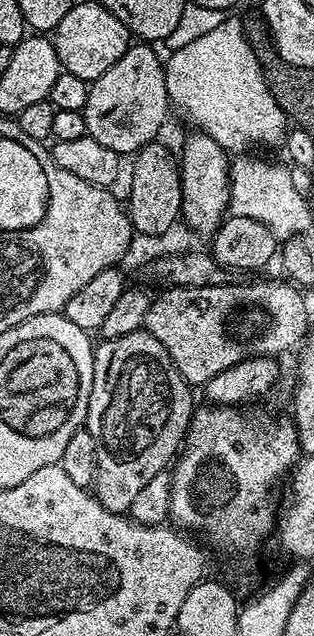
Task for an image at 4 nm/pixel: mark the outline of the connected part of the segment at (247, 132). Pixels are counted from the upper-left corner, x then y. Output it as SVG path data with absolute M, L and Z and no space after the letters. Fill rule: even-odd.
M227 18L221 26L214 27L209 34L196 38L187 46L172 51L166 57L165 86L167 98L172 105L179 107L179 112L203 135L213 138L217 146L221 146L228 154L247 154L252 150L263 150L270 144L284 143L289 131L289 121L286 114L277 106L273 94L263 77L263 67L256 60L247 34L243 31L242 19Z

